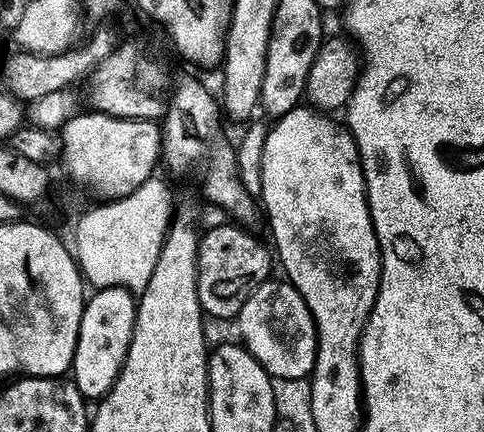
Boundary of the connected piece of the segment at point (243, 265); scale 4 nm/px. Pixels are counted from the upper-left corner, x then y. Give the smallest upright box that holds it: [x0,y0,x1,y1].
[197,222,274,320]

